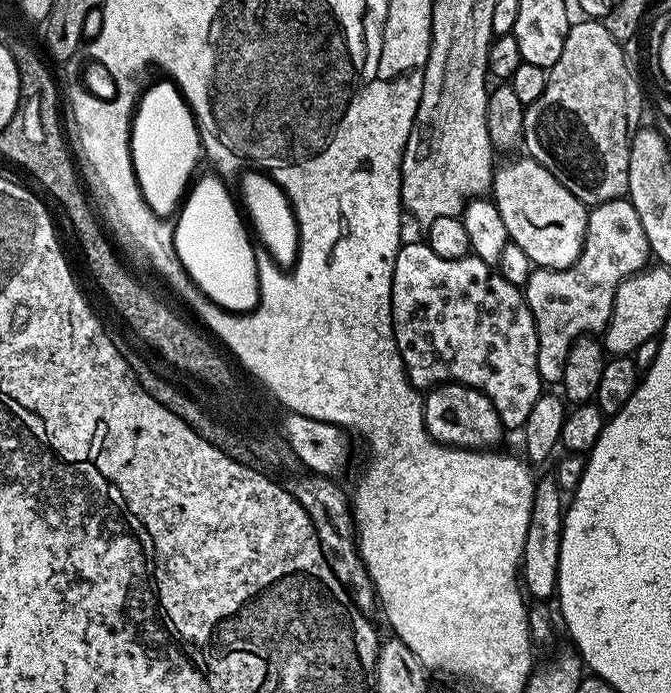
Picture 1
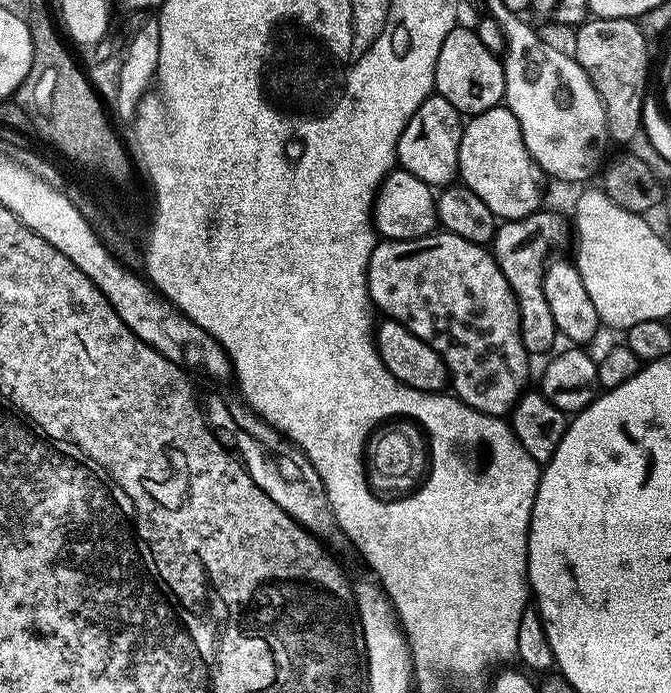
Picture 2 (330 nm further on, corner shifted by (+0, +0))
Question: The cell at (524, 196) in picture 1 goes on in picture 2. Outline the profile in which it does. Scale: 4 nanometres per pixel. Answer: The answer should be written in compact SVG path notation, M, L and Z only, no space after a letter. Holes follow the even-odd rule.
M497 106L475 113L469 120L463 125L458 150L462 184L486 202L501 221L531 216L542 204L542 171L523 142L518 118L507 107Z

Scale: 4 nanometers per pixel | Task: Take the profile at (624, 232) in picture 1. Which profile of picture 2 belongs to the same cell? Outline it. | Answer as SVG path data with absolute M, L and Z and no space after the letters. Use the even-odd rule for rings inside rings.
M537 210L521 220L505 220L497 227L490 245L502 274L506 274L506 282L510 282L510 290L516 295L522 342L533 357L550 351L552 343L558 340L554 314L550 314L550 306L546 306L544 266L550 256L548 247L552 244L552 235L560 228L560 216L556 210Z

